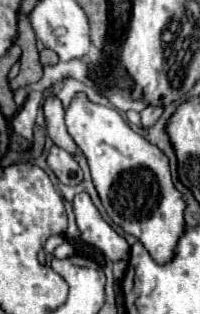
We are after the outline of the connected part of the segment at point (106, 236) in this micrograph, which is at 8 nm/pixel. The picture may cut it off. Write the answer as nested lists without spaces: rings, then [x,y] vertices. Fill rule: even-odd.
[[[77,193],[73,199],[73,213],[81,233],[81,241],[97,247],[111,261],[123,261],[129,257],[129,243],[121,237],[99,213],[87,193]]]

